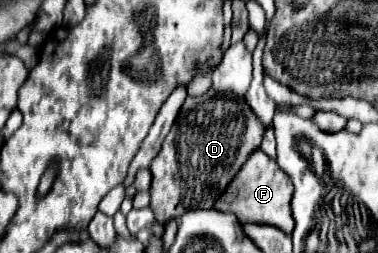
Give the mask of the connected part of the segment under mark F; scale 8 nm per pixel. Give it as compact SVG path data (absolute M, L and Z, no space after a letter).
M256 149L252 157L242 165L240 173L230 181L228 189L220 195L216 201L218 211L232 211L240 219L240 223L268 223L276 225L284 233L292 233L294 219L290 211L290 199L292 199L292 181L290 177L276 165L274 159L270 159L262 149Z

